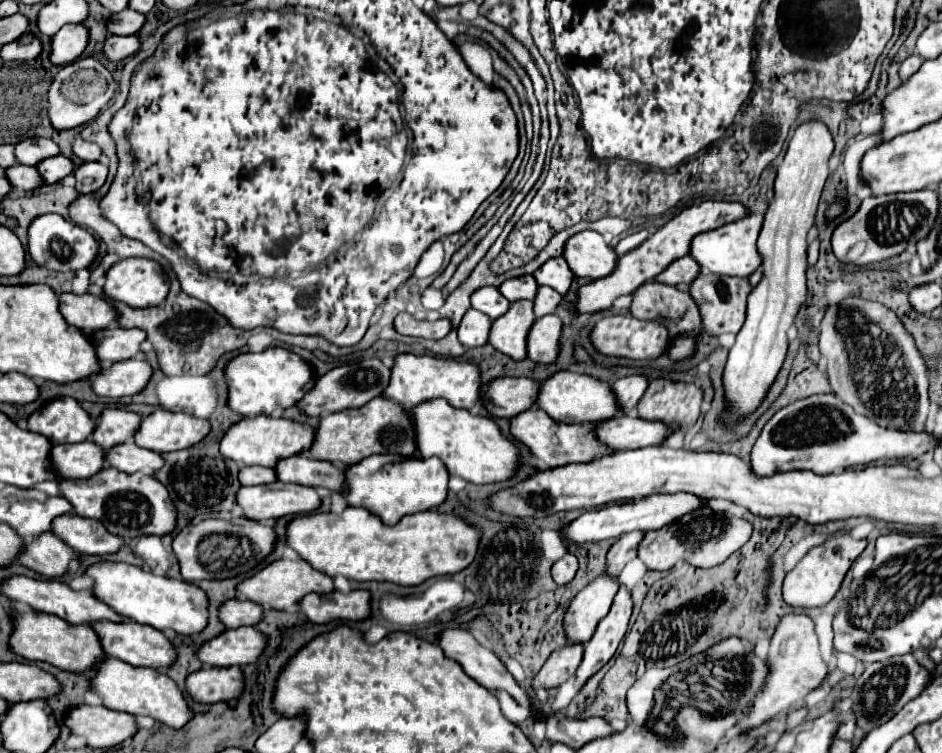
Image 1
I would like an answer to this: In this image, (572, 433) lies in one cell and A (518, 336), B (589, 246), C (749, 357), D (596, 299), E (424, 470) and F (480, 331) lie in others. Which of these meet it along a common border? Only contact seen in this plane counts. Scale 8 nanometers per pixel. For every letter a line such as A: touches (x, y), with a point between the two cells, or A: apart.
A: apart
B: apart
C: apart
D: apart
E: apart
F: apart

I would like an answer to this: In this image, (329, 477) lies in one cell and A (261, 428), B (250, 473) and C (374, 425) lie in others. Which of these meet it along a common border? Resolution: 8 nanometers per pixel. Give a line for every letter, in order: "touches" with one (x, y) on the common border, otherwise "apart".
A: touches (288, 456)
B: touches (275, 474)
C: touches (324, 460)

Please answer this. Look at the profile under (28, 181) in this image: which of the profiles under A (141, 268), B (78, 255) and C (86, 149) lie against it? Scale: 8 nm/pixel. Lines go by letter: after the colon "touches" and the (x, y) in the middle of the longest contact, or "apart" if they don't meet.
A: apart
B: apart
C: apart

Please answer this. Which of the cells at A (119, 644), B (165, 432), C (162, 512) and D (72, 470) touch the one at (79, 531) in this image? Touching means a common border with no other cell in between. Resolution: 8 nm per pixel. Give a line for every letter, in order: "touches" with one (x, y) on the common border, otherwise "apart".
A: apart
B: apart
C: touches (97, 520)
D: apart

